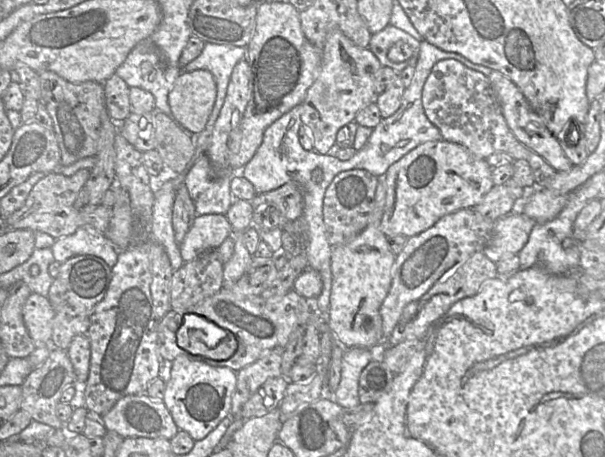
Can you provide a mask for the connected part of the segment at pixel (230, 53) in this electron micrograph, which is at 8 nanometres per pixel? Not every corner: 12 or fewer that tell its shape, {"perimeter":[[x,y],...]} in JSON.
{"perimeter":[[206,42],[182,68],[208,70],[217,95],[206,127],[213,127],[224,103],[231,73],[244,47]]}

